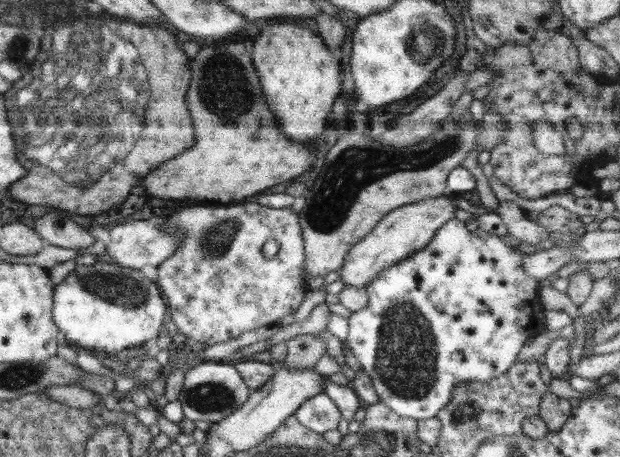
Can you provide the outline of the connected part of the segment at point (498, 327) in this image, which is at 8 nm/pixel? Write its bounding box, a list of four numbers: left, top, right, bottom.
[347,219,547,419]

